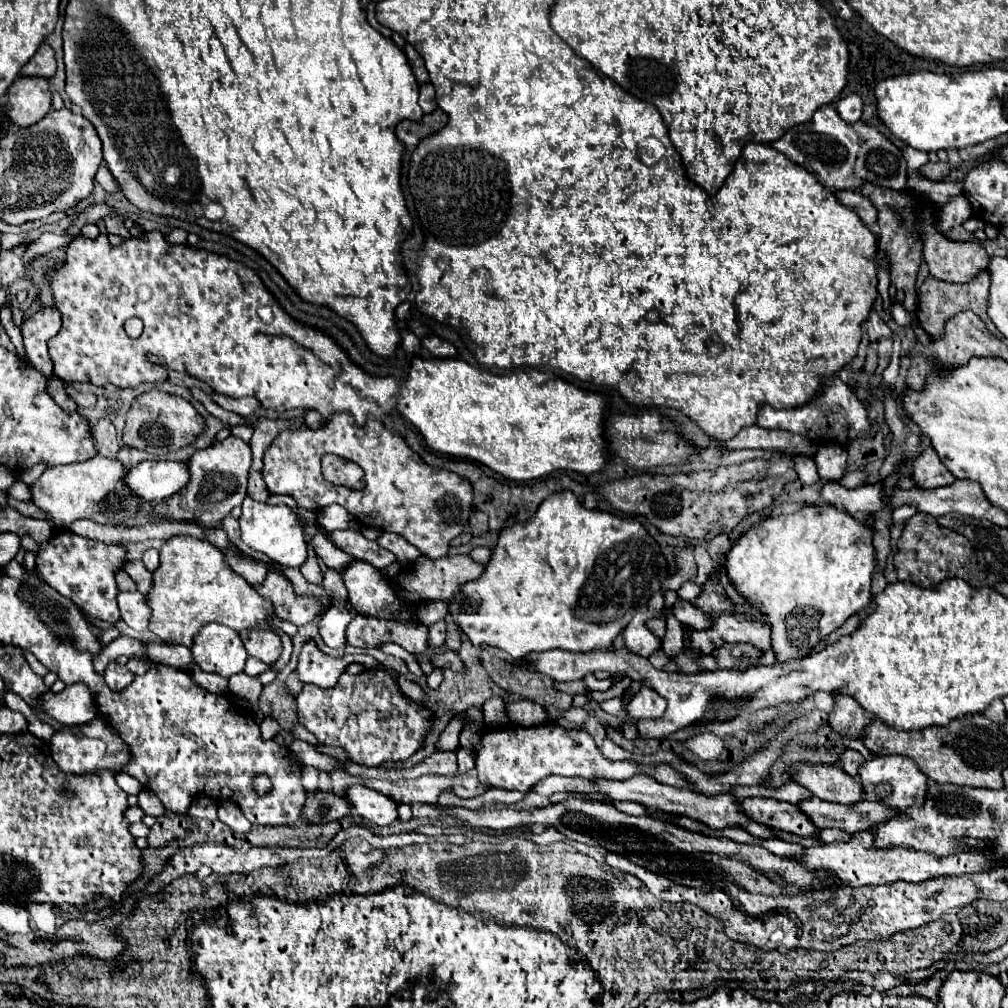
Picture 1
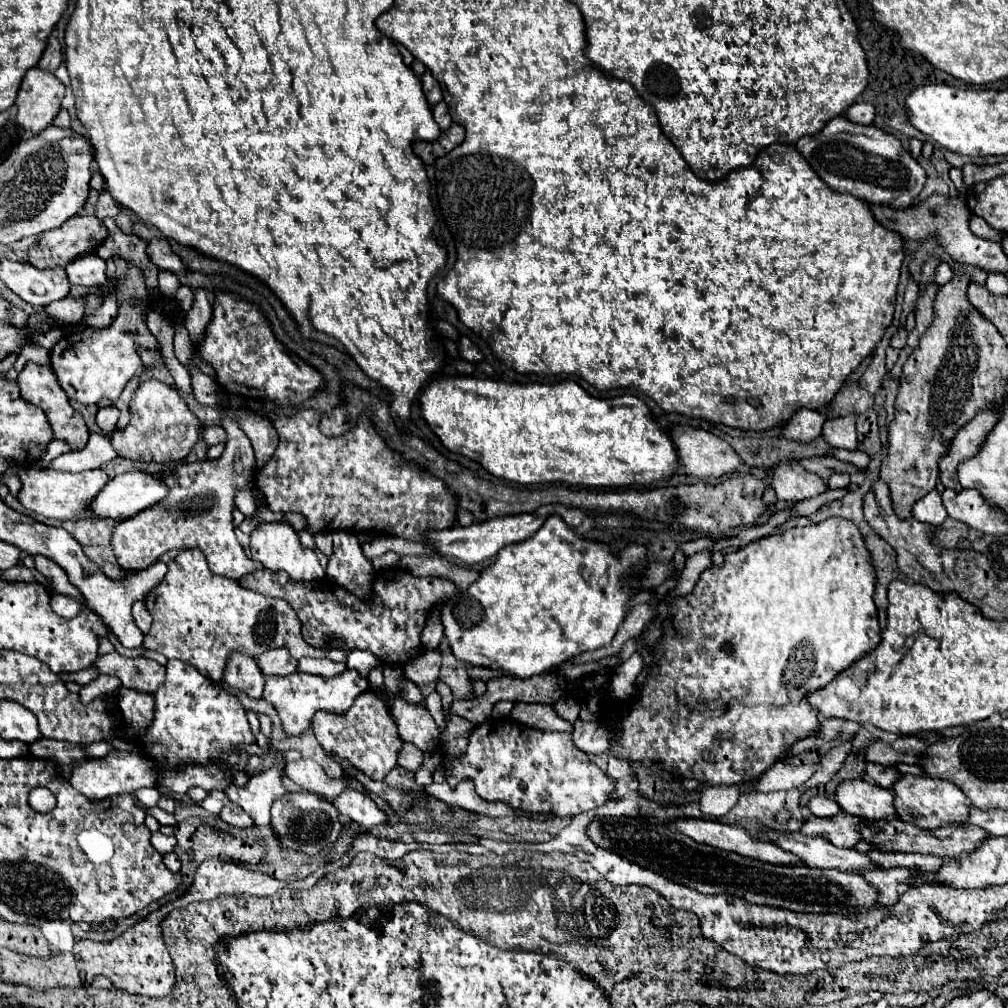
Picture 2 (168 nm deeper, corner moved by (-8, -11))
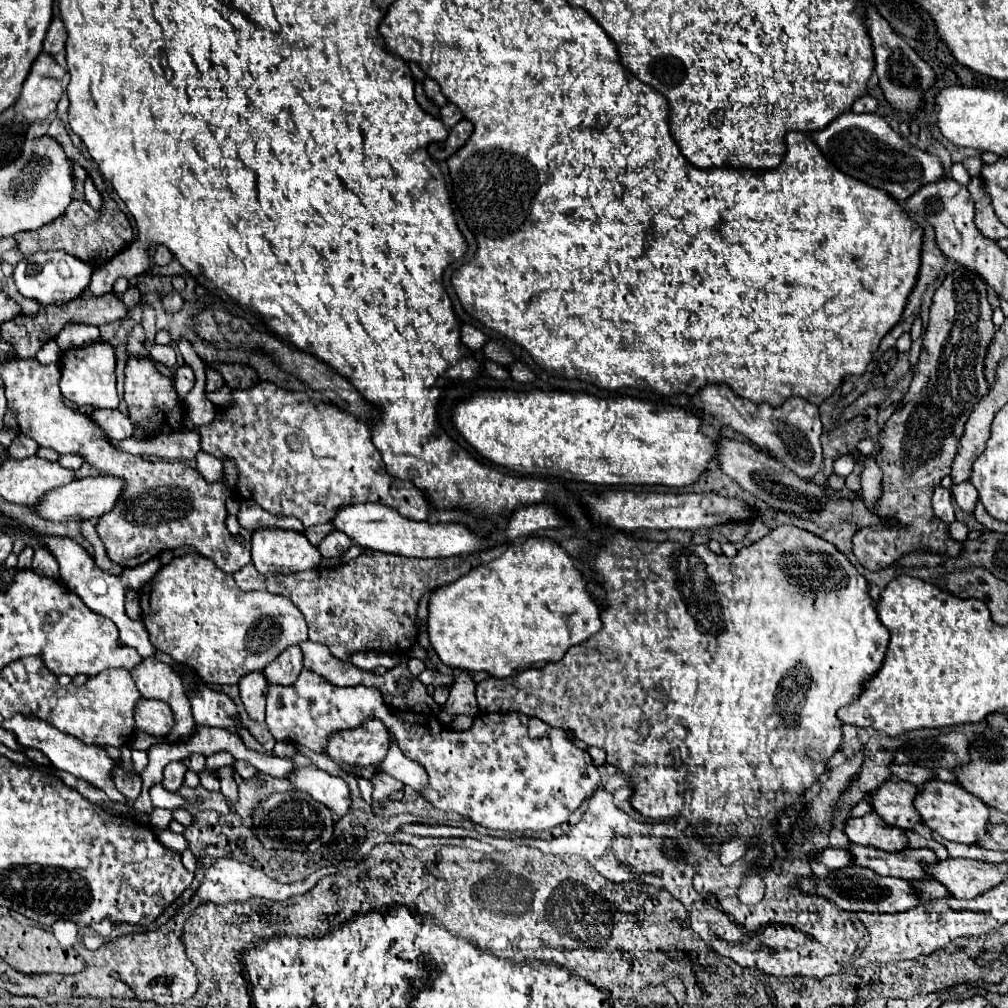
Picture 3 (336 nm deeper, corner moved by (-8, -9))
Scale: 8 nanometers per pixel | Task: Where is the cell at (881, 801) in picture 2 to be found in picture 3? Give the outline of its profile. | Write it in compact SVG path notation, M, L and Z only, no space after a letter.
M900 779L884 783L876 795L872 795L874 811L894 827L900 827L904 831L914 829L918 823L922 823L920 813L914 807L918 787L912 783L904 783Z

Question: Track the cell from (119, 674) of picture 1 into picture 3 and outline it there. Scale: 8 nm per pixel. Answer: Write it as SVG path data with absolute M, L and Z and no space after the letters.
M142 699L136 707L136 729L150 735L168 735L174 727L172 709L166 703Z

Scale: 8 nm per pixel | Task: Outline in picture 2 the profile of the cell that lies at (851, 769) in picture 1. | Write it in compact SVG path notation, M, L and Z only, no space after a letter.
M866 763L866 775L864 779L866 781L872 781L880 787L890 787L892 781L896 781L900 773L894 769L894 767L886 767L886 765L880 765L880 763Z

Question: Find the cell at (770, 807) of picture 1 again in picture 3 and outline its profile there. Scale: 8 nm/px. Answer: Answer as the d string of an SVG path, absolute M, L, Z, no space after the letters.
M868 813L864 817L848 819L846 835L856 845L876 847L876 849L890 851L890 853L902 851L902 849L908 847L906 833L898 827L884 823L884 819L878 817L876 813Z

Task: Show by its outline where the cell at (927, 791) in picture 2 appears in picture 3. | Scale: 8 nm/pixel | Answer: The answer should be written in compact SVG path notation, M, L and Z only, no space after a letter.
M928 781L924 787L920 787L920 793L914 805L920 811L924 825L928 825L932 831L940 833L948 841L976 845L988 835L988 829L986 829L990 819L988 805L984 805L976 795L968 793L960 785L944 783L944 781Z

